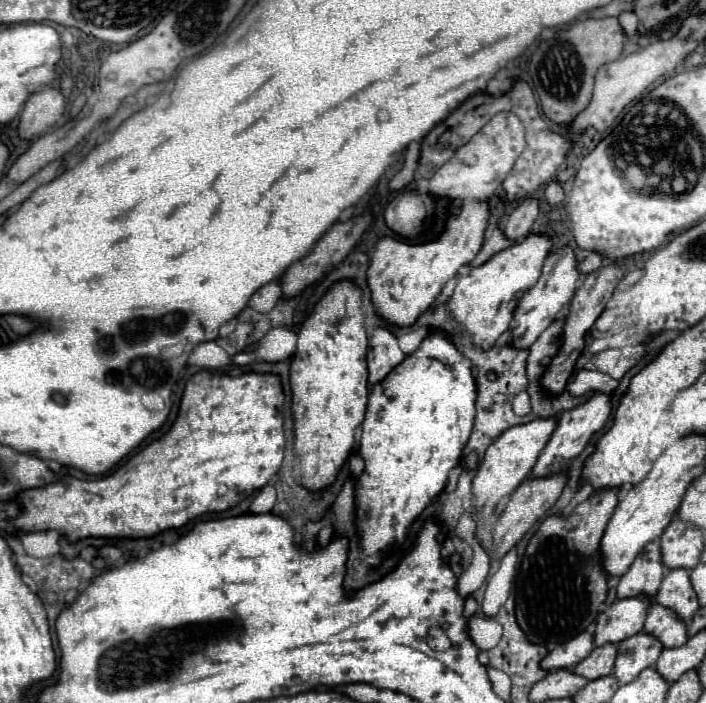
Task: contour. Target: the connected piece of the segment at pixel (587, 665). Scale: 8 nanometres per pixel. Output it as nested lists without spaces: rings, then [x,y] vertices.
[[[607,643],[603,647],[595,647],[581,663],[577,663],[571,671],[575,671],[575,675],[583,675],[585,679],[593,681],[599,679],[603,675],[611,675],[613,671],[613,663],[615,663],[615,655],[617,649],[615,645]]]

